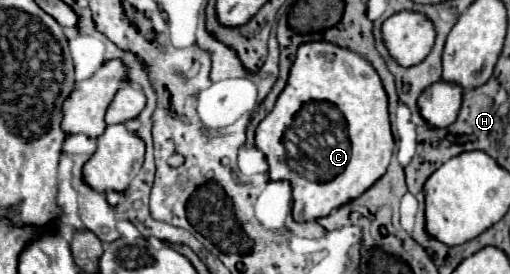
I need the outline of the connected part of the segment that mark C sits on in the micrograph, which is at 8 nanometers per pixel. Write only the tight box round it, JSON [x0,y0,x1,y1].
[256,39,394,221]

